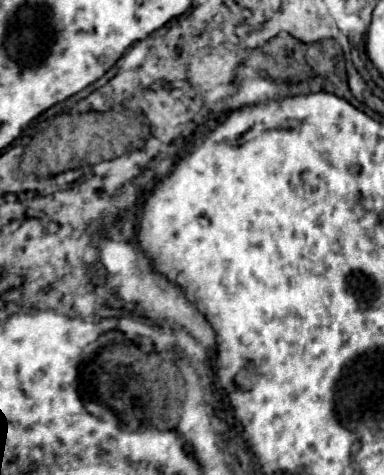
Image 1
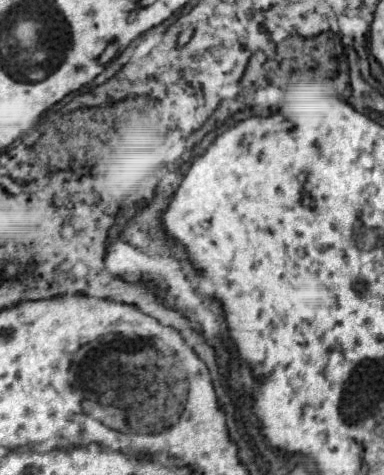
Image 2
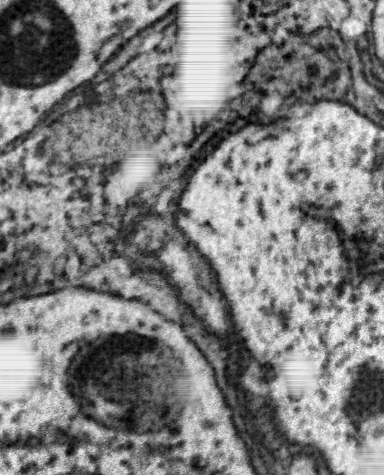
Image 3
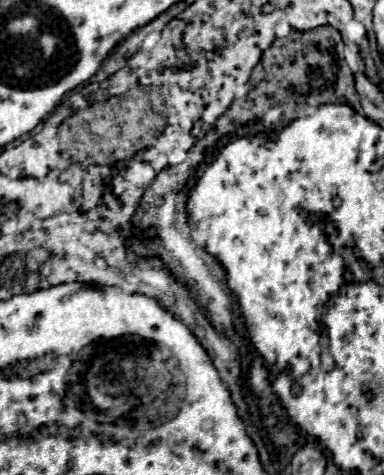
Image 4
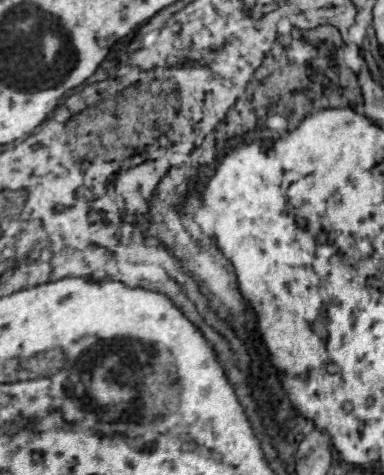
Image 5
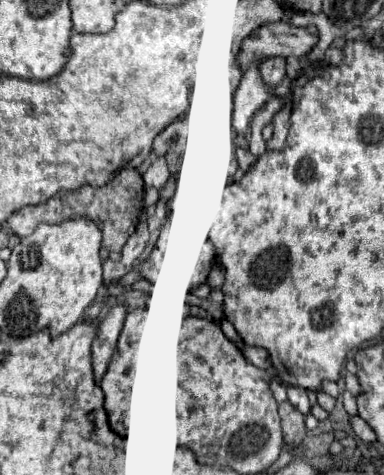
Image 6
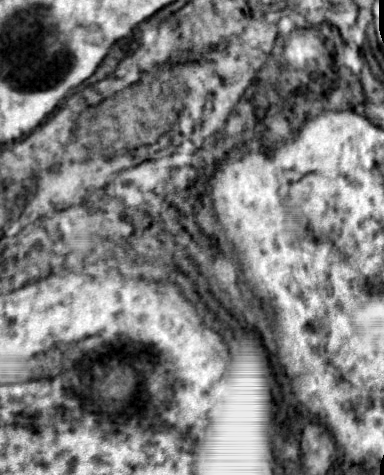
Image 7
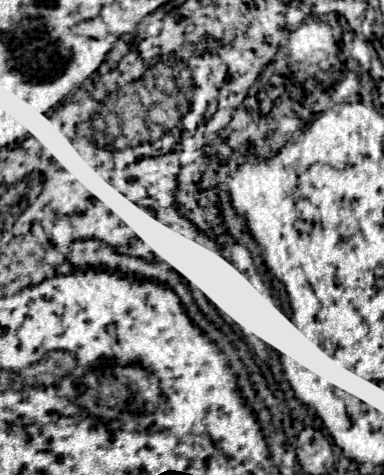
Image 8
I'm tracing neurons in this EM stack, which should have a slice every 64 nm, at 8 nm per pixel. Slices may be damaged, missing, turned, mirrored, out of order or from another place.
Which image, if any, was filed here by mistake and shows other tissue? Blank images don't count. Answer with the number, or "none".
6

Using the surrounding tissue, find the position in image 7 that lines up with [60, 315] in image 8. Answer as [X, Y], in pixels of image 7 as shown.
[68, 305]

